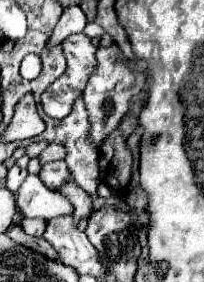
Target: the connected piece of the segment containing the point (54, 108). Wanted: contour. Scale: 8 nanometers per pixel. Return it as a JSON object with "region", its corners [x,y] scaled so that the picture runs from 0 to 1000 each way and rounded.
{"region":[[[412,117],[343,124],[314,145],[314,195],[333,245],[196,337],[206,387],[255,422],[314,422],[353,394],[363,358],[402,344],[431,280],[471,252],[471,160]]]}

